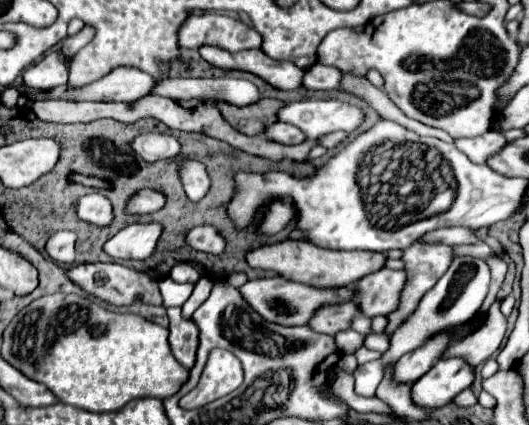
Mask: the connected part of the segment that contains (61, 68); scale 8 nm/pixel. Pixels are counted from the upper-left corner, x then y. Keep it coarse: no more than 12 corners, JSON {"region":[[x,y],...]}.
{"region":[[62,50],[48,52],[24,72],[30,88],[56,88],[68,80]]}

